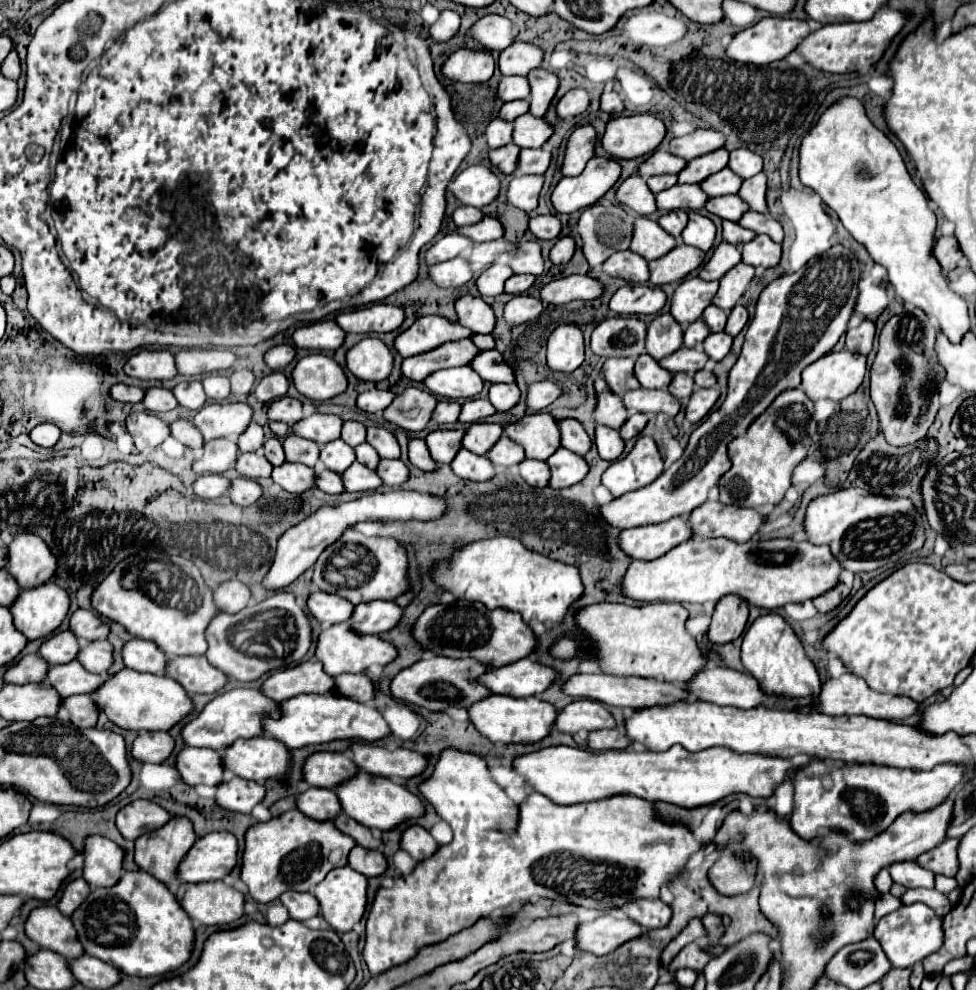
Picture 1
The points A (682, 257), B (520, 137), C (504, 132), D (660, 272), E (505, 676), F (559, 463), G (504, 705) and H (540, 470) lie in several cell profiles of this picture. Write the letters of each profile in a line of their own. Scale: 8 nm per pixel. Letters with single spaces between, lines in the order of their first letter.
A D
B
C
E
F
G
H

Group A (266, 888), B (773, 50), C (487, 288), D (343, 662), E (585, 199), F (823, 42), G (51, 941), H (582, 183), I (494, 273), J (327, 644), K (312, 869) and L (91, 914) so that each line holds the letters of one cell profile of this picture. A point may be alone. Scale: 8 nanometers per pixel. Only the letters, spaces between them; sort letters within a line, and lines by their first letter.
A K
B
C I
D J
E H
F
G
L

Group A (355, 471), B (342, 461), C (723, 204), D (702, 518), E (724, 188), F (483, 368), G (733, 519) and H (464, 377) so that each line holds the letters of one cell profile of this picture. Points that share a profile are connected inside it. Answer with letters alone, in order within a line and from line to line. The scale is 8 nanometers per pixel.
A
B
C
D G
E
F
H

